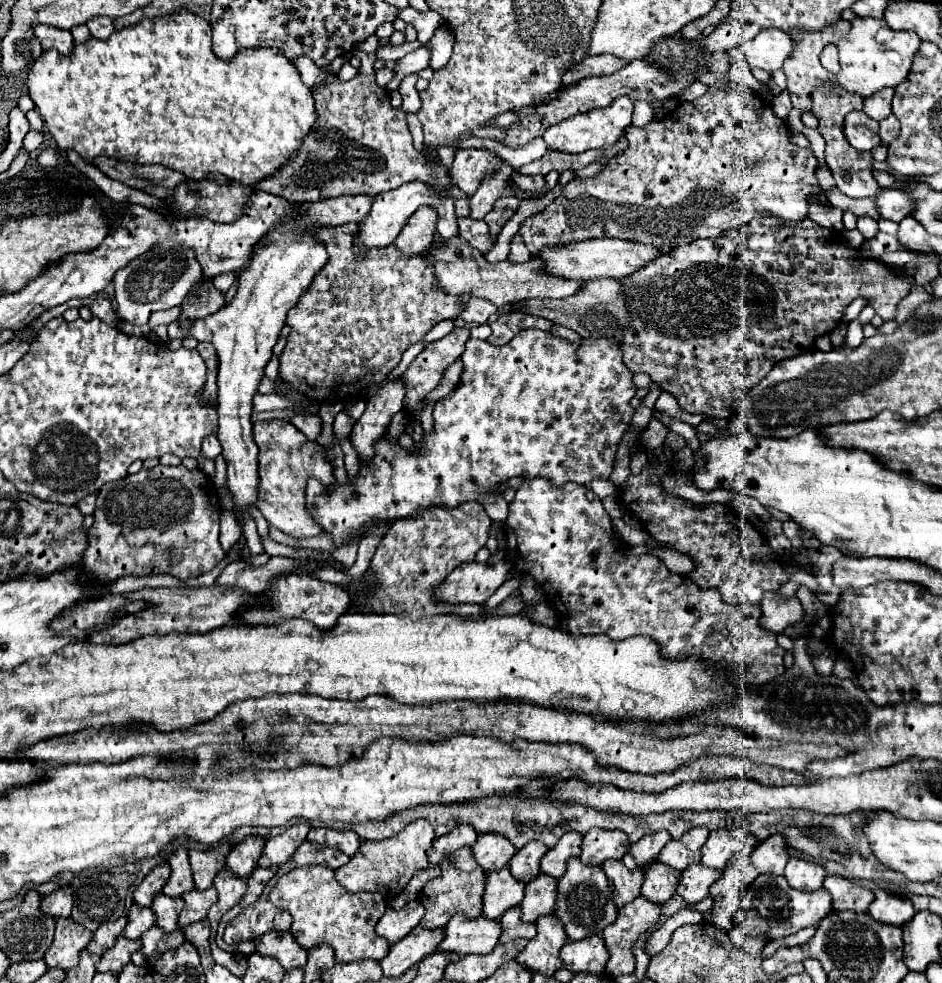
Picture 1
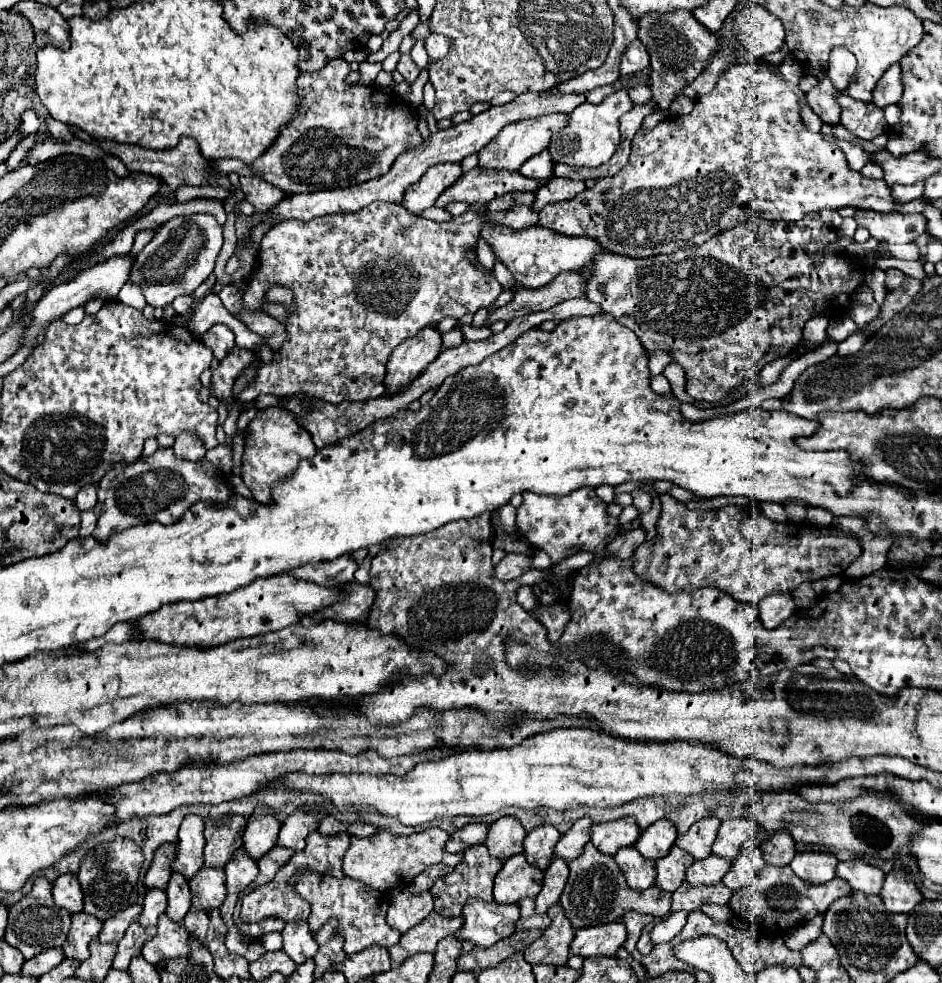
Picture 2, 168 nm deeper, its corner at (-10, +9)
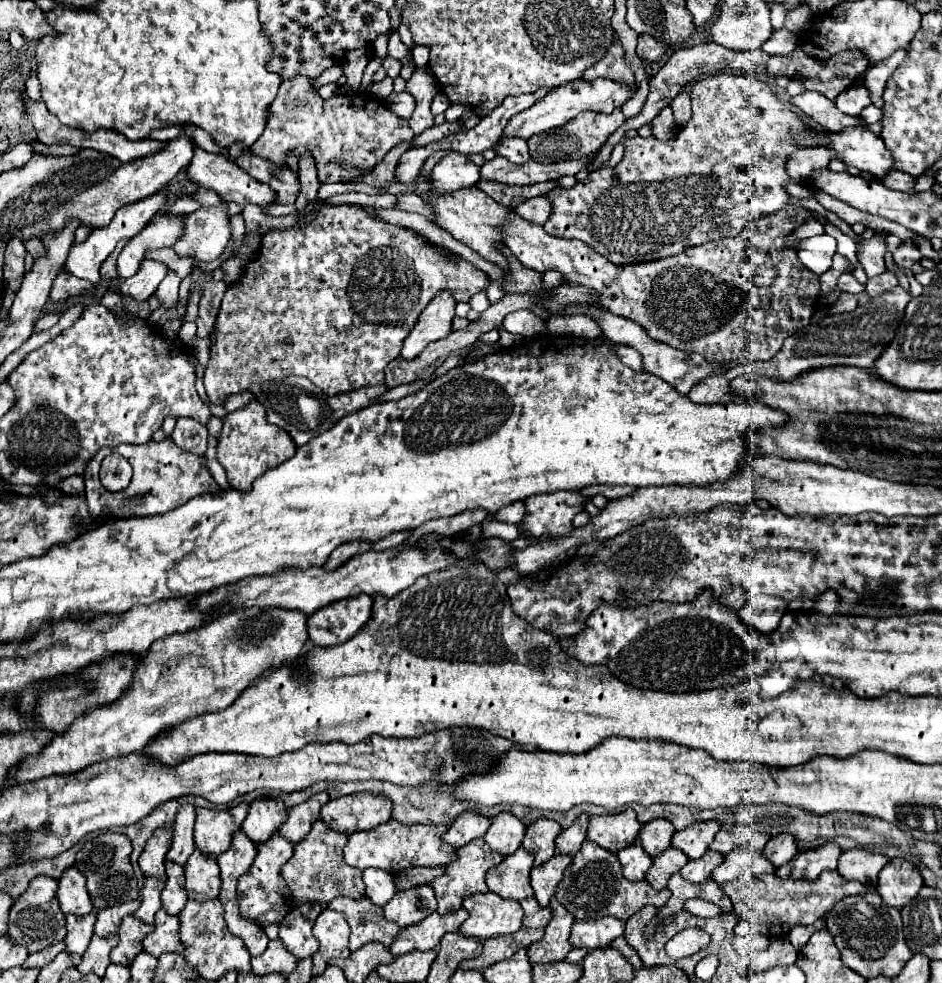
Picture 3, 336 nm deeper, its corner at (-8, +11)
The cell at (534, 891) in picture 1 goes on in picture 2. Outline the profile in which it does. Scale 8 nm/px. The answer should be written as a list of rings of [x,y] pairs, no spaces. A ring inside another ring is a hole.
[[[555,857],[551,861],[551,865],[545,869],[543,889],[535,899],[535,903],[537,903],[535,911],[537,913],[547,913],[547,909],[559,901],[559,895],[561,895],[565,883],[567,883],[567,875],[569,875],[567,861],[561,859],[561,857]]]

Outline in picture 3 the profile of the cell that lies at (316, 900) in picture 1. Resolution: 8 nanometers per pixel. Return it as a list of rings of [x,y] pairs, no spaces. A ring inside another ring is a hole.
[[[337,897],[329,905],[329,909],[335,909],[343,913],[351,925],[351,951],[357,951],[359,947],[379,941],[385,947],[393,943],[393,937],[397,937],[399,927],[385,919],[381,907],[377,907],[369,897],[363,897],[361,901],[349,899],[349,897]]]

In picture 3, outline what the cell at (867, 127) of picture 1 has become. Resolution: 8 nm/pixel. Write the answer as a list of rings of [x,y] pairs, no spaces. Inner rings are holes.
[[[805,91],[803,95],[799,97],[793,97],[791,103],[803,111],[805,115],[809,115],[815,123],[819,123],[821,127],[833,131],[833,133],[839,133],[843,129],[849,129],[849,127],[855,127],[855,125],[863,125],[861,123],[861,117],[853,117],[853,115],[845,115],[837,109],[835,101],[823,97],[821,93],[817,91]]]

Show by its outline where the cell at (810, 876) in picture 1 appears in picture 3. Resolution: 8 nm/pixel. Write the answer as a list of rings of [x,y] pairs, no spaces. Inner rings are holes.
[[[825,843],[821,847],[809,849],[799,853],[791,863],[779,867],[779,877],[791,877],[791,879],[815,879],[821,871],[837,869],[841,849],[835,843]]]

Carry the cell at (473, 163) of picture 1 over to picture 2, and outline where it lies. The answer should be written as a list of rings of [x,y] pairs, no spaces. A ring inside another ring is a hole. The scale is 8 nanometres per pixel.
[[[541,115],[533,119],[521,119],[517,123],[509,123],[499,131],[499,135],[479,151],[479,165],[481,167],[493,167],[493,169],[507,169],[507,171],[517,171],[525,159],[537,155],[539,151],[547,149],[551,135],[561,131],[569,121],[569,115]]]

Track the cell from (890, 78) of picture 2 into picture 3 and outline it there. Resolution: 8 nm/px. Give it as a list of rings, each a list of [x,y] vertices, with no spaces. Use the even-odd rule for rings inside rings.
[[[899,49],[893,53],[889,59],[879,61],[879,63],[875,63],[873,67],[867,69],[867,73],[865,73],[865,83],[863,83],[863,85],[869,89],[873,105],[883,107],[883,89],[885,89],[885,85],[887,85],[887,79],[891,77],[891,73],[898,68],[898,65],[904,61],[906,56],[907,50]]]

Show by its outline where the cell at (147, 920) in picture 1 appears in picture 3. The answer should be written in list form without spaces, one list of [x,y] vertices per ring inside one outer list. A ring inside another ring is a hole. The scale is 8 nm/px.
[[[147,879],[141,891],[141,907],[135,911],[135,917],[143,923],[153,923],[153,915],[161,909],[161,891],[165,883],[159,879]]]

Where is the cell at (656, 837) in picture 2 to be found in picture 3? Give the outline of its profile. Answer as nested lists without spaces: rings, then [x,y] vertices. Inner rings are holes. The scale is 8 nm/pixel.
[[[653,819],[643,825],[639,833],[639,843],[651,857],[657,857],[659,853],[671,847],[673,833],[675,833],[675,827],[667,819]]]

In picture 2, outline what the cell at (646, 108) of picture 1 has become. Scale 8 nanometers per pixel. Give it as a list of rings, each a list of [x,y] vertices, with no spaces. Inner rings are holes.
[[[635,85],[635,87],[631,87],[627,93],[629,93],[629,99],[631,99],[635,105],[641,105],[641,103],[645,103],[645,101],[651,99],[651,89],[649,89],[649,85]]]

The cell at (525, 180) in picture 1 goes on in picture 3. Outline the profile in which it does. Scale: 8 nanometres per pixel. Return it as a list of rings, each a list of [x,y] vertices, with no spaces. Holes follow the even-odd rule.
[[[511,137],[511,139],[505,139],[505,141],[499,145],[497,153],[499,153],[501,157],[509,159],[509,161],[515,163],[515,165],[523,165],[523,163],[531,161],[527,141],[523,141],[523,139],[513,139],[513,137]]]

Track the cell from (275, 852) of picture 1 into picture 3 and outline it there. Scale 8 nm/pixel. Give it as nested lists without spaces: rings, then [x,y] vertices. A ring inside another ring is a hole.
[[[321,791],[321,793],[311,795],[307,801],[291,807],[287,813],[287,821],[279,827],[279,833],[289,841],[299,843],[311,831],[313,821],[319,819],[319,809],[327,801],[329,801],[329,795],[325,791]]]

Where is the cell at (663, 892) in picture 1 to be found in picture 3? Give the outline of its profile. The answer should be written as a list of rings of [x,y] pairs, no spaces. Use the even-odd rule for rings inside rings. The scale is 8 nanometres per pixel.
[[[669,847],[667,851],[663,851],[659,857],[653,859],[653,865],[651,869],[647,871],[647,881],[659,891],[659,889],[665,889],[667,887],[667,881],[671,879],[671,875],[675,875],[689,859],[685,857],[683,851],[675,849],[675,847]]]

